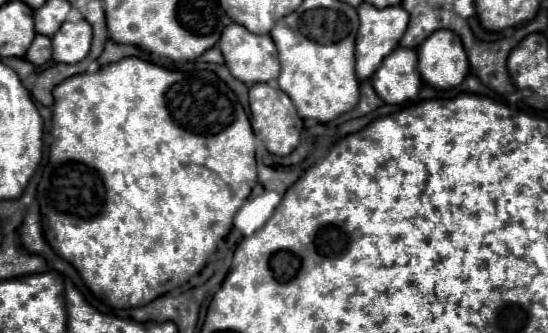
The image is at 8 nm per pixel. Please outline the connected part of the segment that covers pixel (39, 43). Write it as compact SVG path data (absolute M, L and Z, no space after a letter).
M37 35L25 55L25 59L37 67L45 65L51 59L51 39L45 35Z

